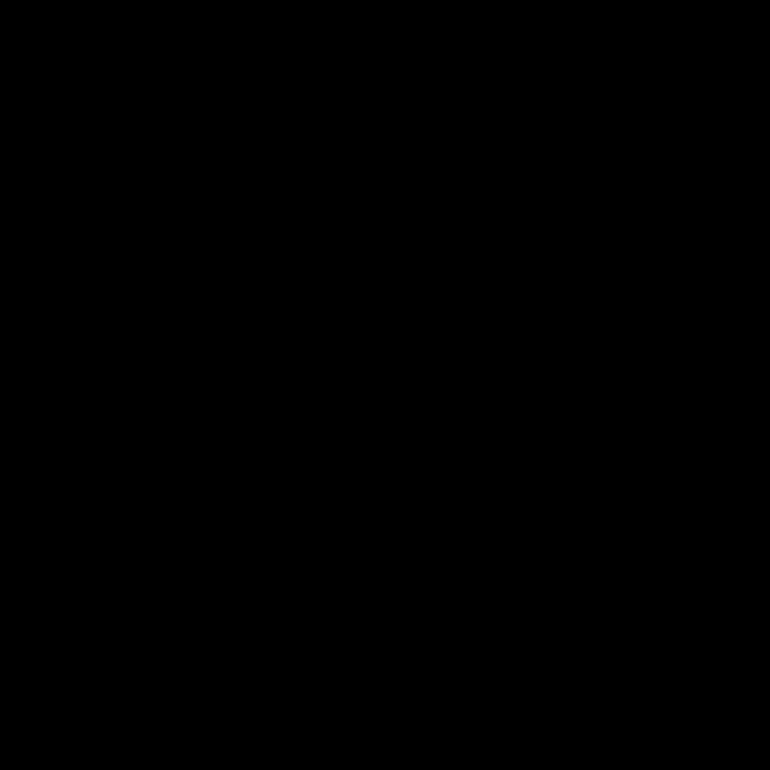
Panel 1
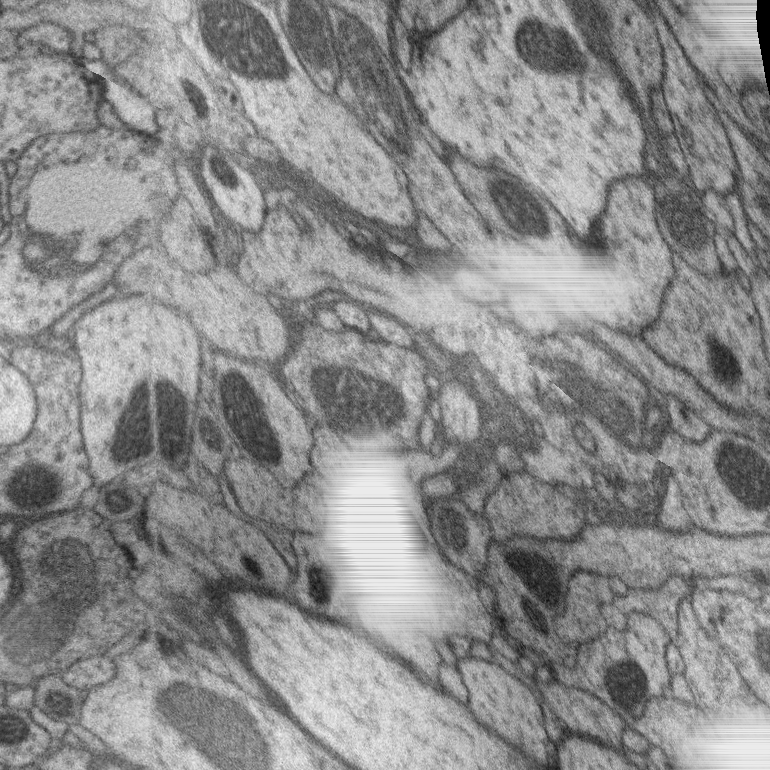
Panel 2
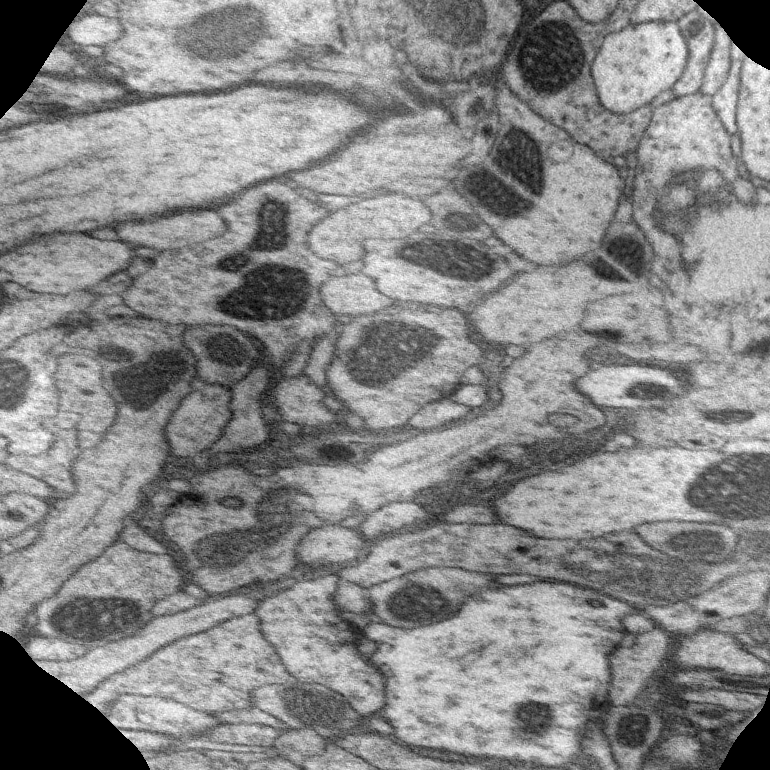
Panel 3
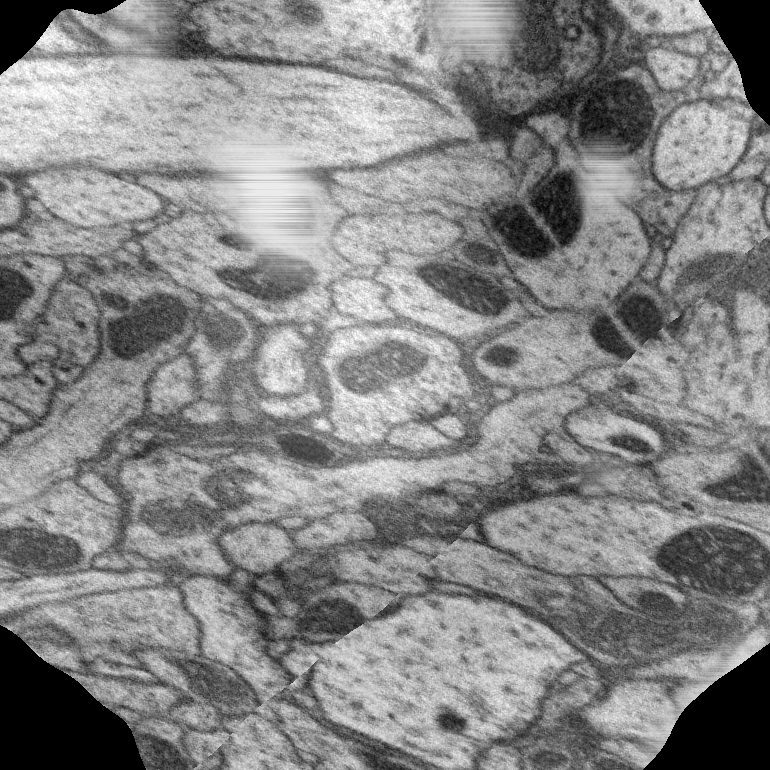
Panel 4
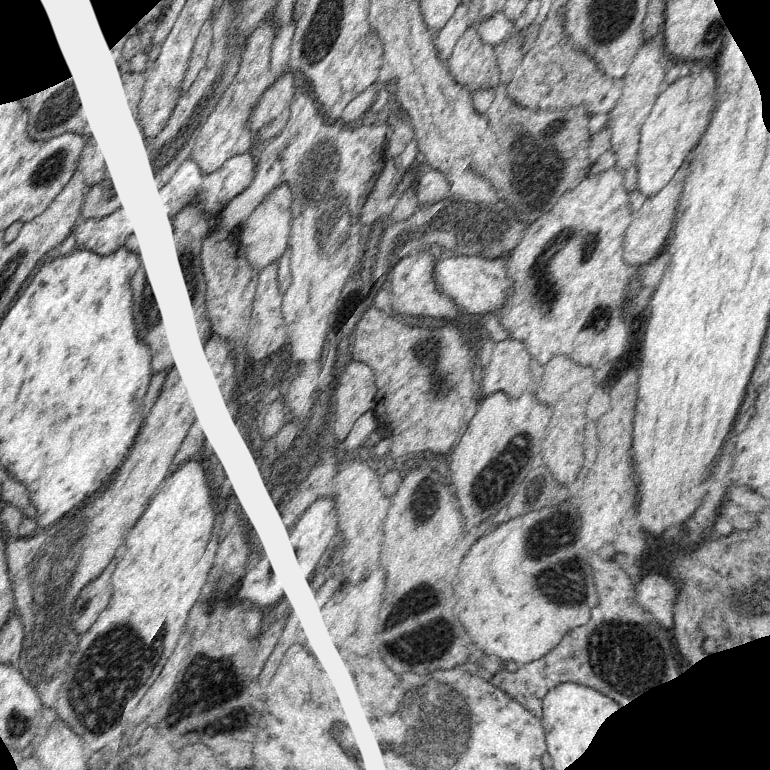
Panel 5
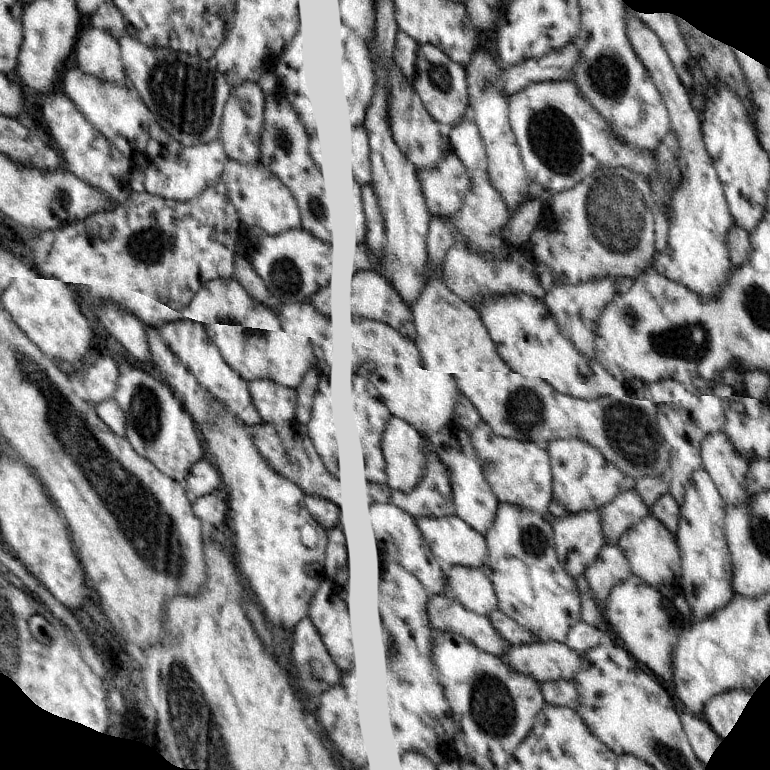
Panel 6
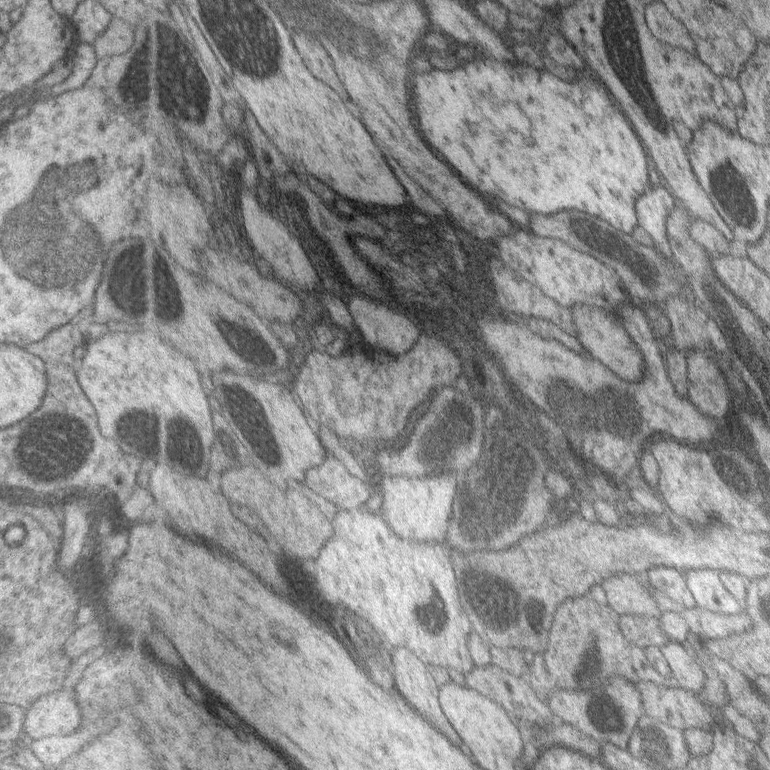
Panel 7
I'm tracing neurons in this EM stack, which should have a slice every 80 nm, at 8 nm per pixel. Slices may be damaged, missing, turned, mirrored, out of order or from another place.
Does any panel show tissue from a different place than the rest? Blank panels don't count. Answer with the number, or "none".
6

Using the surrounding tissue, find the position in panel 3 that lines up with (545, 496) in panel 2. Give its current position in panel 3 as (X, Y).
(207, 436)

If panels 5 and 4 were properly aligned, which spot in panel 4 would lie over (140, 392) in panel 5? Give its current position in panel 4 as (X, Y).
(431, 594)

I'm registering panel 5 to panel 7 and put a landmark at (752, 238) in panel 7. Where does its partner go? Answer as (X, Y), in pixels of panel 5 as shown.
(84, 129)

